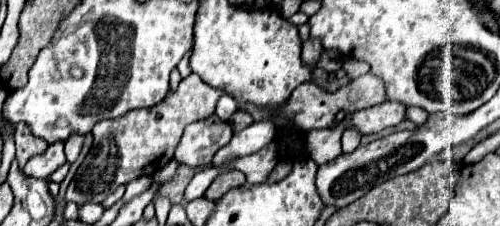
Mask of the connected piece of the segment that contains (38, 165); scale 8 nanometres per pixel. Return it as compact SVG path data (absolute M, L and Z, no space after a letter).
M59 142L59 144L49 146L45 154L33 156L33 158L25 164L23 172L25 172L27 176L45 180L49 174L53 174L53 172L55 172L59 166L63 166L63 164L65 164L65 154L63 154L63 144Z

